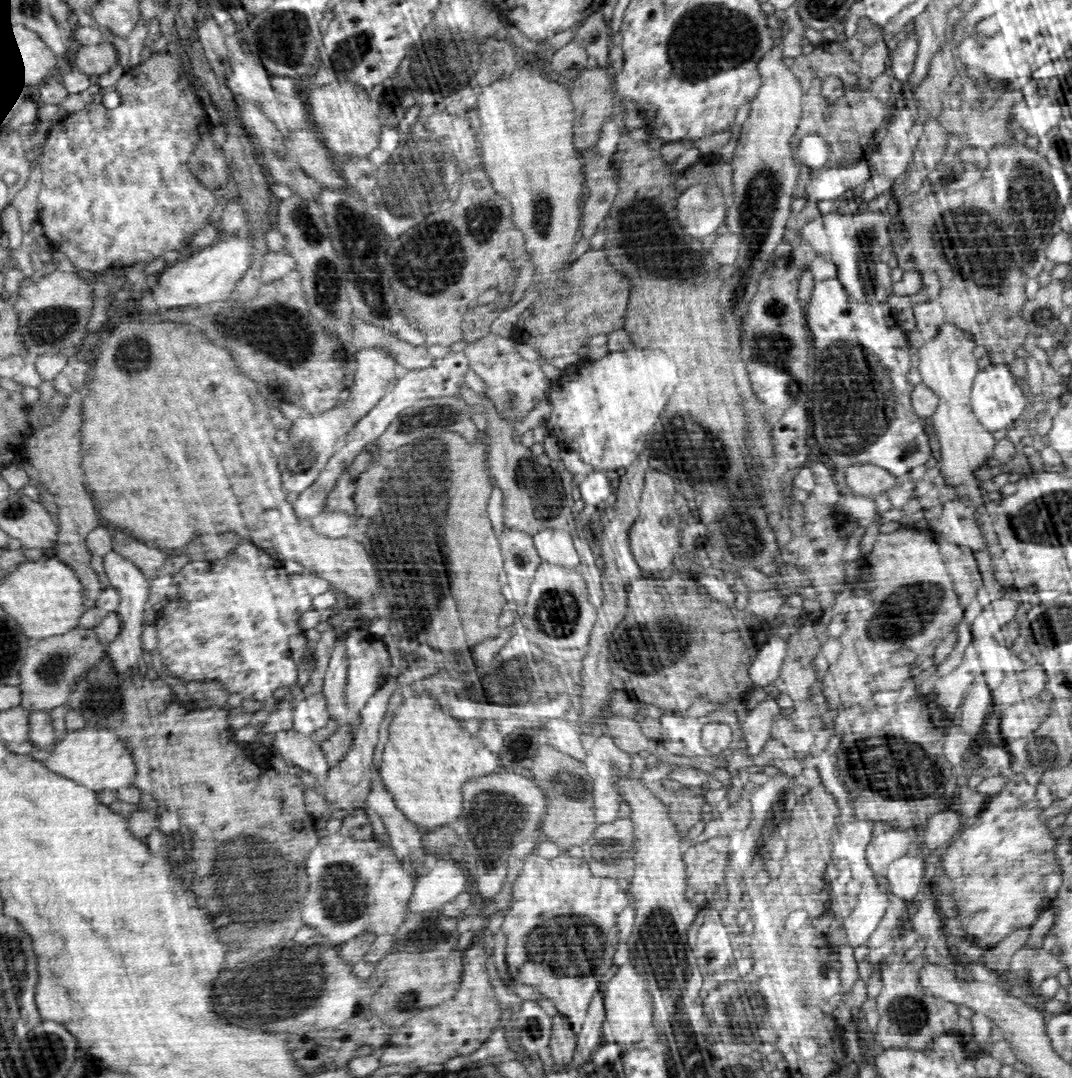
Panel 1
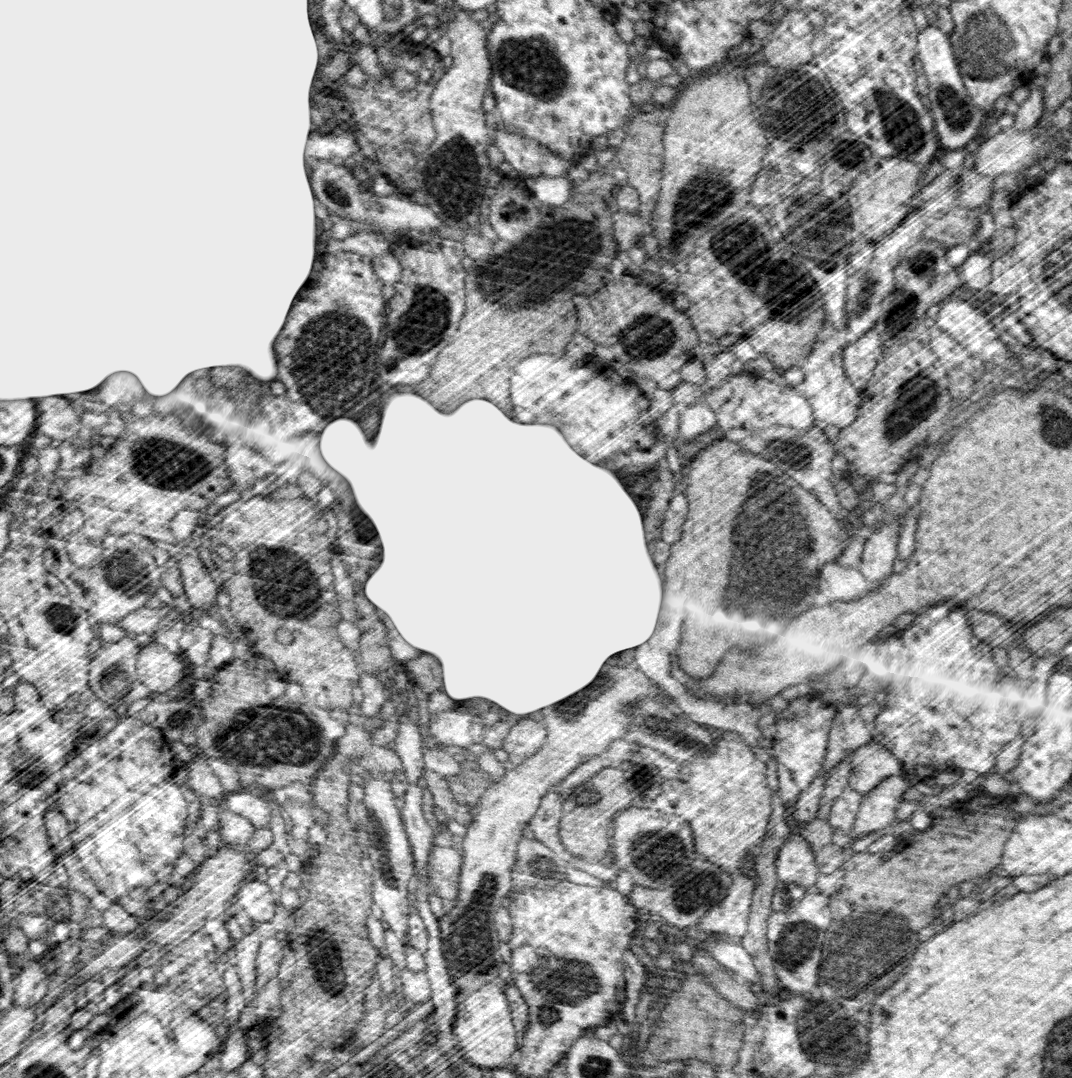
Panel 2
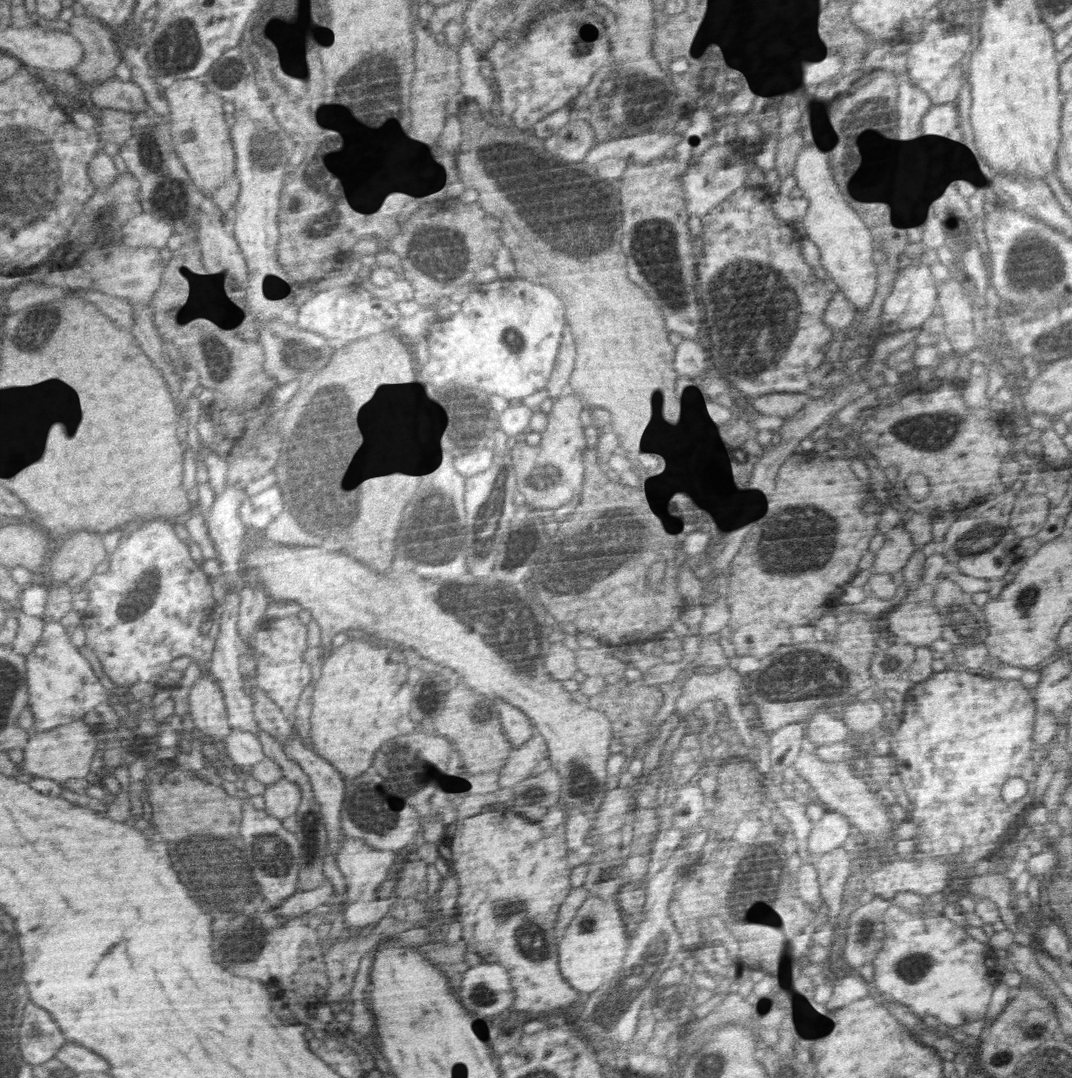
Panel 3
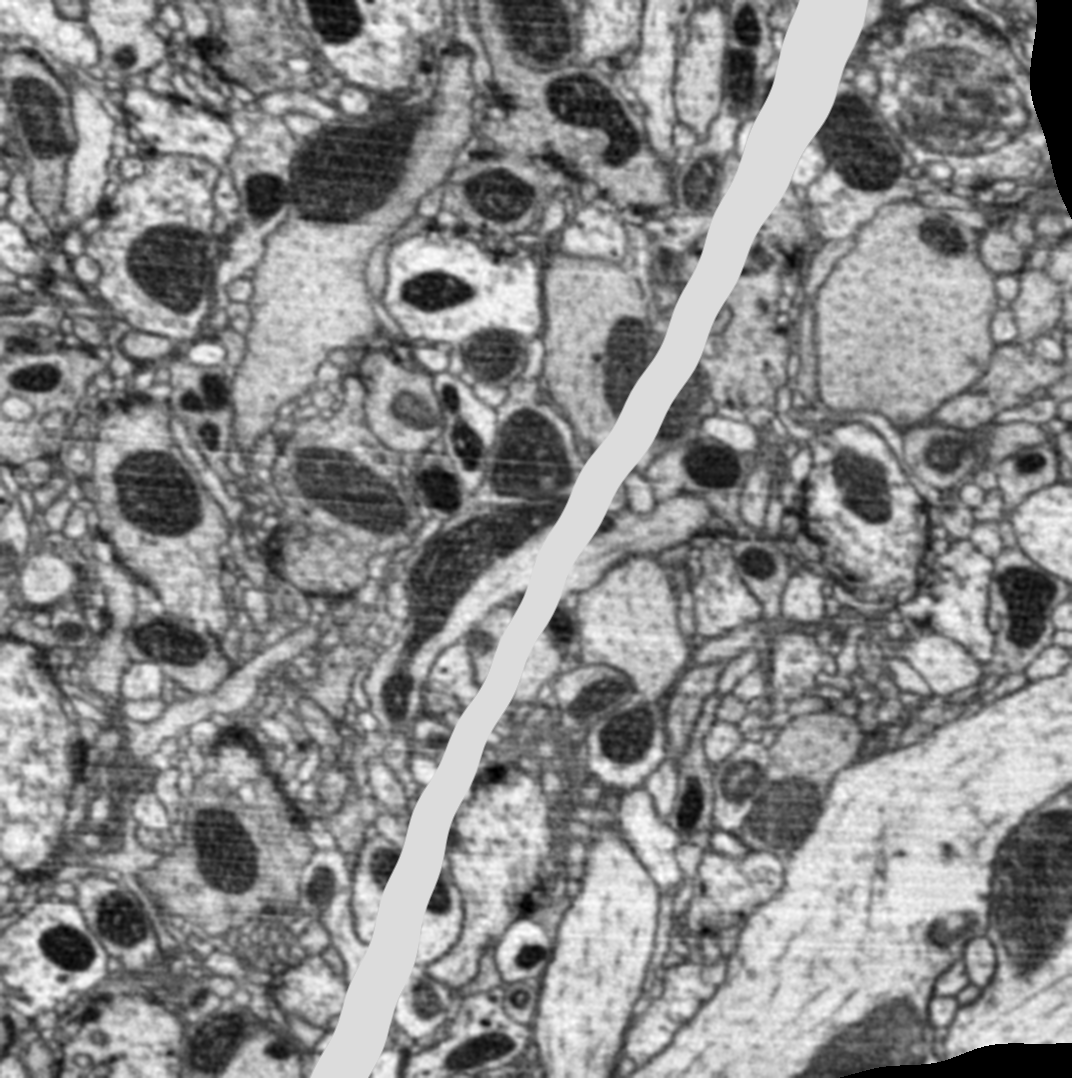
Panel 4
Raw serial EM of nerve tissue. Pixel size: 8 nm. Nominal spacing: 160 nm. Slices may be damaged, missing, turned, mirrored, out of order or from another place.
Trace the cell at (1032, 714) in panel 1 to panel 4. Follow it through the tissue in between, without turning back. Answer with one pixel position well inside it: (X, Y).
(46, 578)

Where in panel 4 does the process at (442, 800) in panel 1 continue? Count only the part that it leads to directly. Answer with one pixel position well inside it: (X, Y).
(629, 621)

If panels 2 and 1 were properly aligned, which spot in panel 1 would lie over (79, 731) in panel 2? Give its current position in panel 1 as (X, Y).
(1069, 788)

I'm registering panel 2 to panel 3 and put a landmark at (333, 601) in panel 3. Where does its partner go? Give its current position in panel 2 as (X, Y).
(762, 677)

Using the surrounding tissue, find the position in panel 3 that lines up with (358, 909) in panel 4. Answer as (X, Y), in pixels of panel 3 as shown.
(624, 954)

